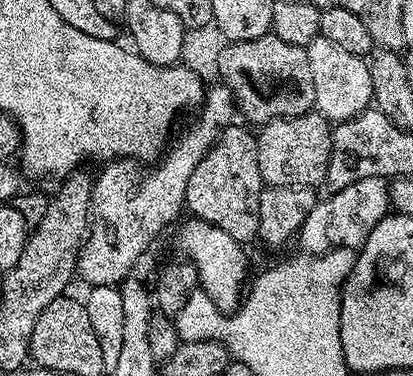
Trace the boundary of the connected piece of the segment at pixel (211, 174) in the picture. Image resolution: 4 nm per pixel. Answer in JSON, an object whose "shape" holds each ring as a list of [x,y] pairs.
{"shape":[[[239,124],[227,125],[220,132],[220,138],[210,147],[210,151],[206,151],[198,167],[194,167],[190,183],[186,183],[184,203],[189,210],[192,208],[191,212],[195,216],[226,231],[230,239],[249,243],[248,241],[252,240],[255,242],[260,236],[258,207],[260,196],[266,186],[258,171],[256,133],[251,128]]]}

